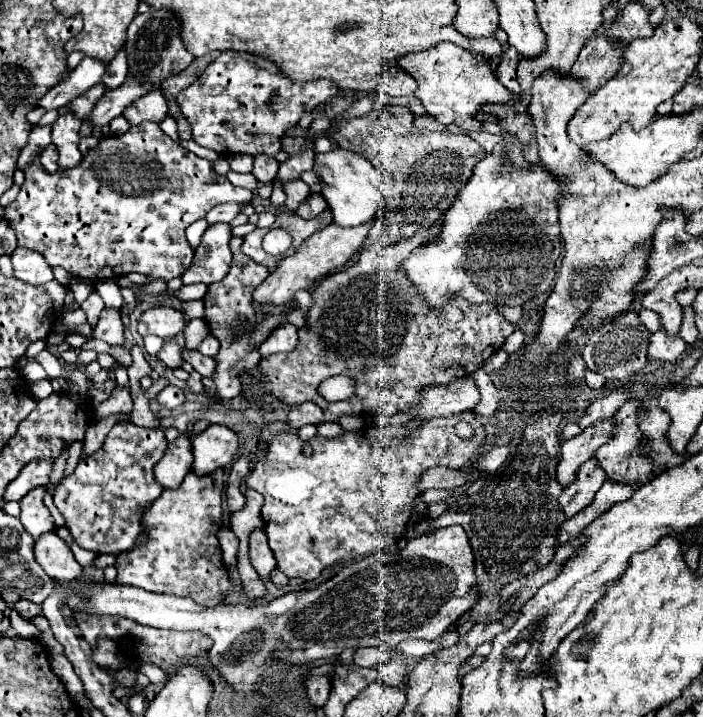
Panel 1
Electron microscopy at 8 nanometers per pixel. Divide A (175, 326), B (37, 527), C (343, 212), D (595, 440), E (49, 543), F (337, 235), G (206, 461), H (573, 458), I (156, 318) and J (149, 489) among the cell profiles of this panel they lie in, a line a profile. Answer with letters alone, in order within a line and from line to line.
A I
B
C
D H
E
F
G
J

